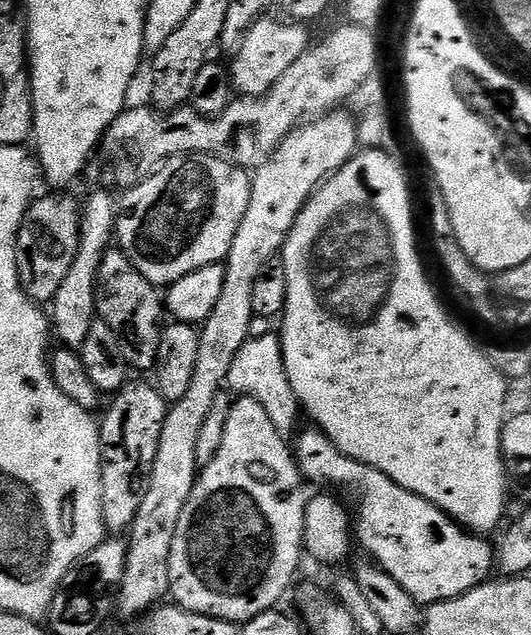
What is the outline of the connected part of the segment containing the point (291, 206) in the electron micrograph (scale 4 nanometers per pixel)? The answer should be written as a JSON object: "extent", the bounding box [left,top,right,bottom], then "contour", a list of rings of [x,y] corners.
{"extent":[115,108,358,618],"contour":[[[345,108],[330,110],[329,113],[320,115],[292,130],[275,148],[271,160],[266,166],[252,171],[251,174],[251,200],[247,204],[247,212],[243,212],[243,220],[239,224],[239,232],[235,232],[235,240],[231,240],[229,254],[223,263],[225,267],[225,280],[223,293],[219,295],[219,301],[211,312],[211,316],[200,327],[199,333],[199,357],[195,364],[195,377],[191,380],[191,389],[183,396],[183,400],[172,403],[168,407],[163,422],[163,436],[159,436],[159,456],[155,456],[155,468],[151,468],[151,484],[147,488],[147,497],[139,508],[139,516],[135,516],[129,537],[125,555],[125,572],[121,593],[117,595],[115,607],[118,615],[125,618],[133,618],[136,614],[144,615],[154,609],[158,604],[166,601],[169,594],[169,557],[171,556],[171,544],[175,540],[175,528],[179,528],[179,516],[183,508],[187,508],[187,500],[191,496],[191,488],[197,483],[199,467],[195,456],[195,447],[199,444],[199,432],[211,416],[211,408],[215,400],[223,393],[223,387],[229,381],[231,363],[235,360],[239,348],[248,342],[251,337],[255,315],[251,304],[253,303],[255,280],[259,280],[259,272],[274,261],[285,248],[285,241],[307,200],[316,191],[317,187],[325,182],[331,175],[348,164],[358,153],[357,142],[358,119],[345,111]]]}

